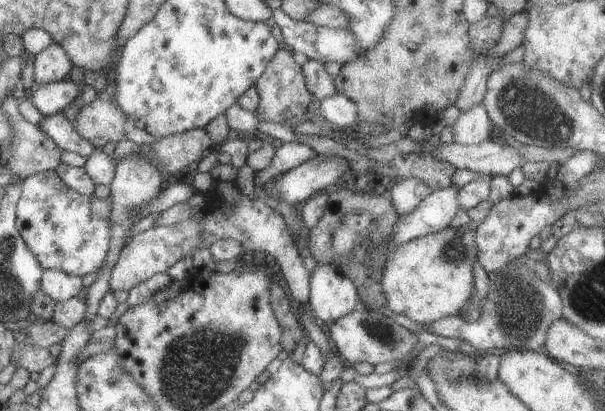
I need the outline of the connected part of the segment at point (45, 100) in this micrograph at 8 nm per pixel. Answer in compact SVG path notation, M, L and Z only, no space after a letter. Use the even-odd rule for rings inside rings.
M67 79L45 85L33 83L30 90L24 93L24 99L29 99L42 116L49 116L61 113L72 98L77 97L78 93L81 95L82 86Z

